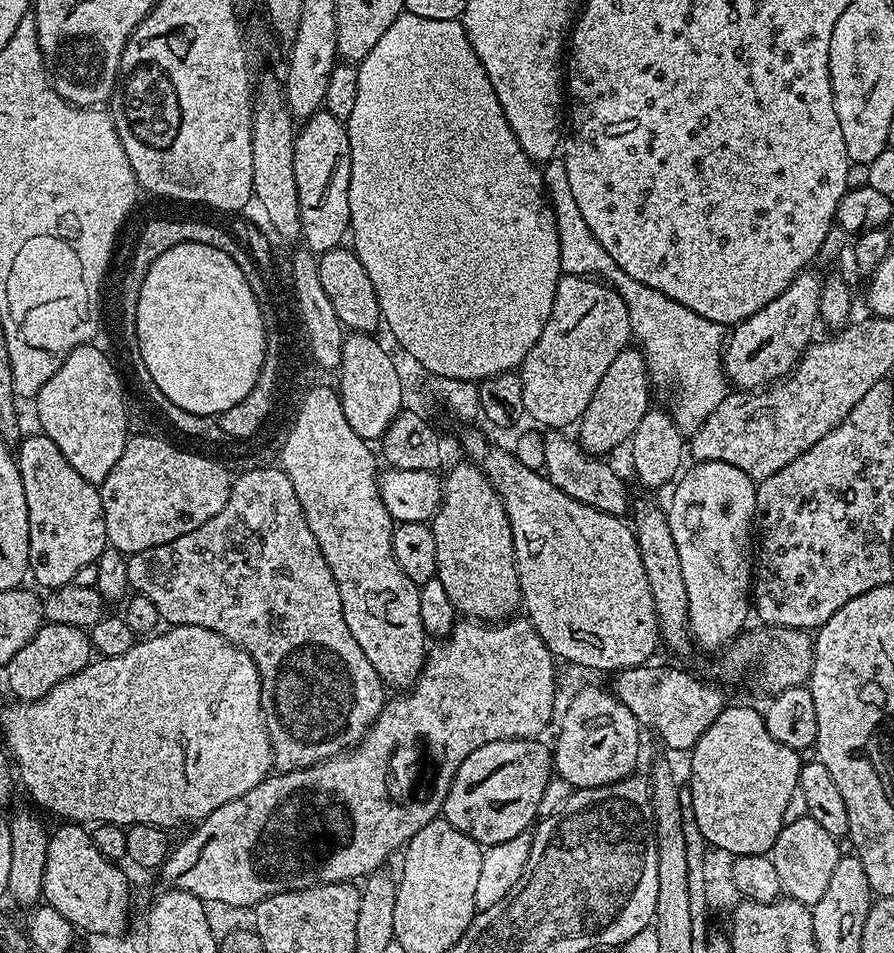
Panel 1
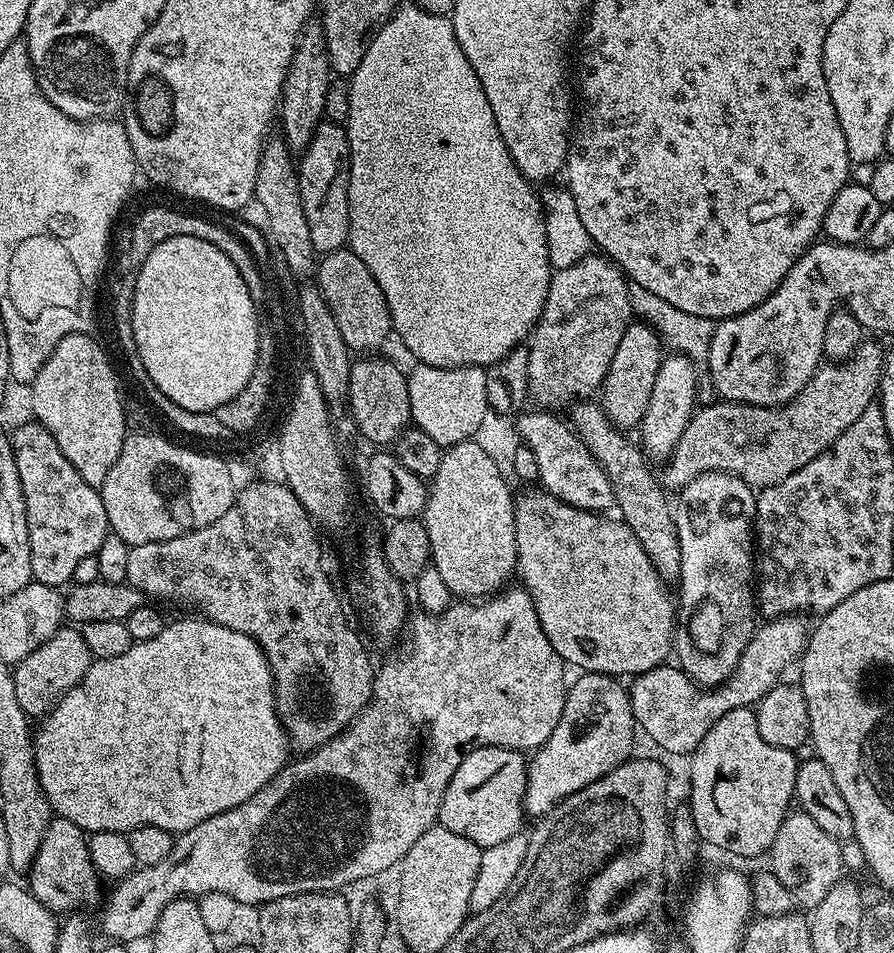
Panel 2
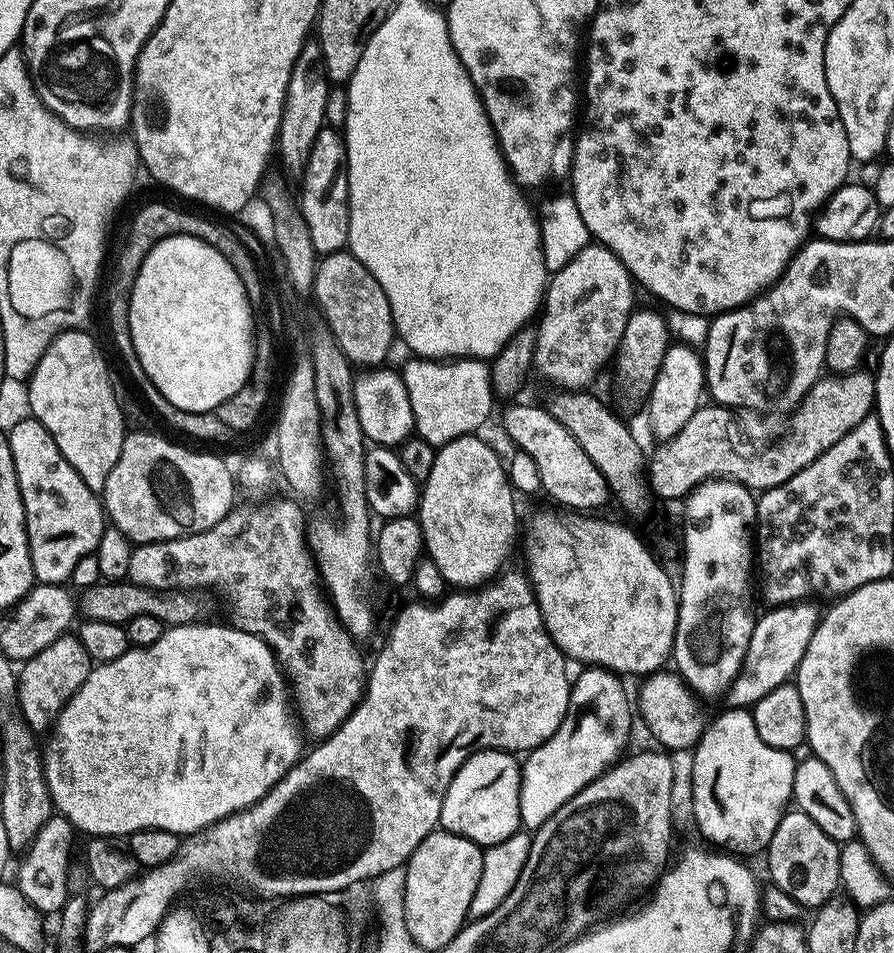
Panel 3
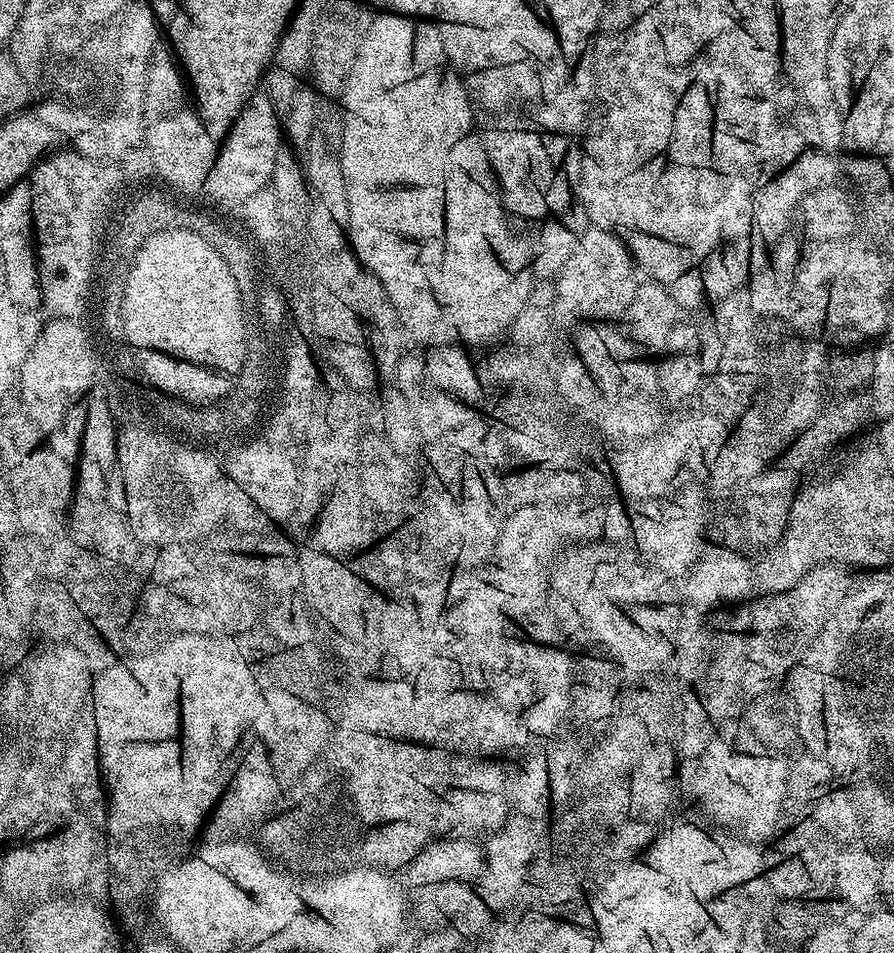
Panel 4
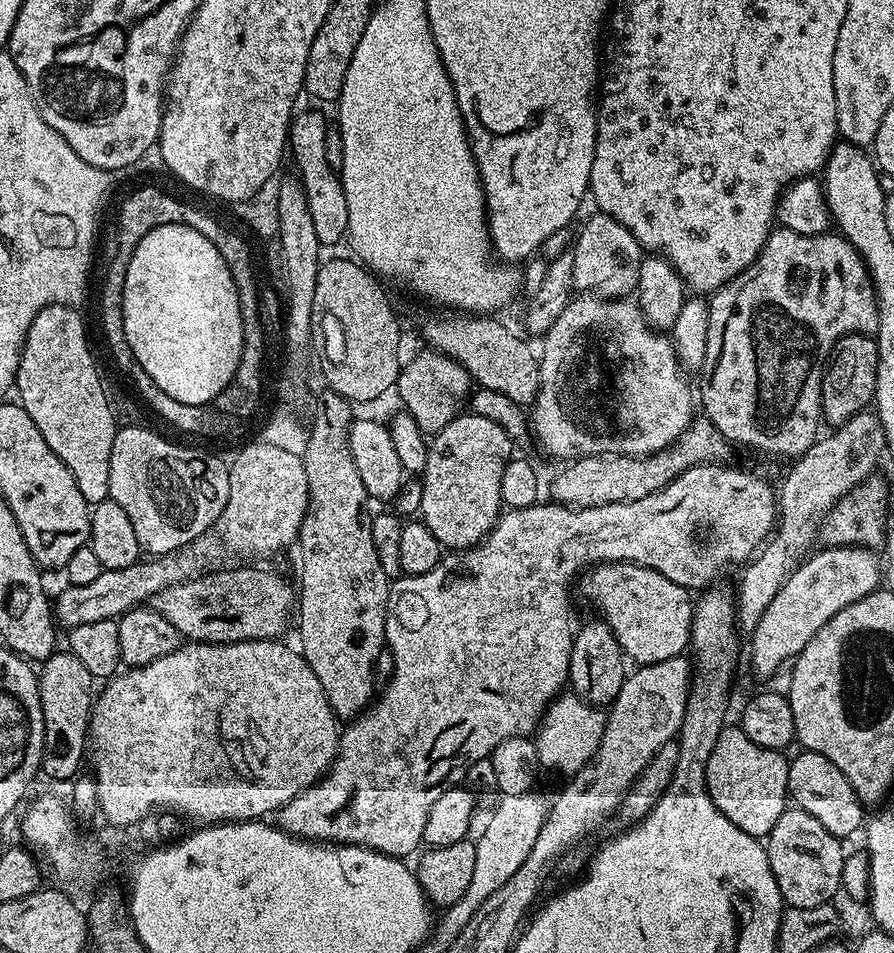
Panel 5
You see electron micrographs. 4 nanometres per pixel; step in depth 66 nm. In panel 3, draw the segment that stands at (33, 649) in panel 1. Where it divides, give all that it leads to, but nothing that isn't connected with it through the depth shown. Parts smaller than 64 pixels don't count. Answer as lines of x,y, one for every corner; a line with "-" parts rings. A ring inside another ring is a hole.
65,634
59,636
46,650
34,654
23,661
16,681
16,698
19,715
23,716
29,728
37,734
51,729
60,717
60,711
66,702
86,682
91,674
94,661
86,654
86,646
82,646
79,635

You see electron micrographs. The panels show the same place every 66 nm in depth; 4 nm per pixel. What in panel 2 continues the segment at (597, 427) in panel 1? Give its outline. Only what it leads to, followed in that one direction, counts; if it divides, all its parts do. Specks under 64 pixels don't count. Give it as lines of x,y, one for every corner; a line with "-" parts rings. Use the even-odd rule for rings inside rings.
643,322
629,324
626,334
622,334
622,342
618,342
618,350
614,350
610,370
598,392
604,413
617,428
635,429
642,422
646,406
650,406
650,394
654,390
654,378
658,378
661,359
662,341
656,331

